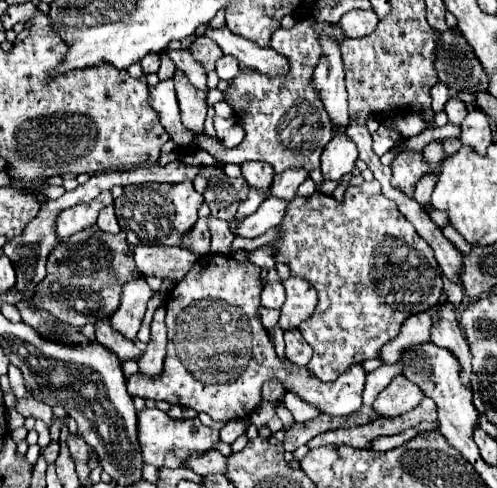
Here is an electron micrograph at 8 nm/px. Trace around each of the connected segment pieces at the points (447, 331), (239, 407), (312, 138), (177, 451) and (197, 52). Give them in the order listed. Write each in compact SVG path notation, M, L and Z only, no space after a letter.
M446 303L440 309L430 309L432 313L432 343L446 347L458 361L460 361L460 379L470 389L470 375L472 375L472 353L468 347L466 337L458 327L458 319L454 315L452 303Z
M202 255L198 257L196 265L190 273L176 283L166 299L166 325L168 325L168 353L164 359L164 369L158 375L144 375L134 373L128 377L128 393L132 397L154 399L154 401L168 401L184 407L192 407L196 411L208 413L214 421L230 421L230 419L244 419L248 417L262 401L262 385L268 379L276 379L284 385L286 391L292 391L308 405L316 407L320 413L326 415L350 415L362 407L362 391L366 371L362 365L348 367L336 381L324 383L308 373L308 367L298 367L296 363L288 361L286 357L280 359L270 343L268 331L260 323L258 307L260 307L260 267L254 265L240 265L232 261L230 255Z
M302 17L292 29L278 29L272 35L272 49L286 55L292 65L288 77L264 77L260 73L240 73L230 81L226 89L226 101L234 107L236 119L246 129L246 137L238 147L227 148L217 137L204 133L195 138L194 147L207 151L216 161L241 164L244 161L264 161L270 163L274 173L286 169L306 169L312 171L320 165L320 153L324 145L332 139L328 113L324 105L316 99L308 81L312 79L312 69L316 57L320 57L320 45L316 45L316 33L324 29L324 23L314 23L312 17Z
M142 409L138 411L138 441L142 447L142 457L146 463L154 465L154 467L184 467L188 463L188 459L196 453L206 453L210 449L216 447L218 433L206 425L200 423L200 419L172 419L168 413L160 411L160 409Z
M204 35L198 37L198 39L194 39L190 51L196 57L196 61L200 61L204 65L206 73L214 73L216 71L216 61L224 55L222 49L212 39L208 39Z

